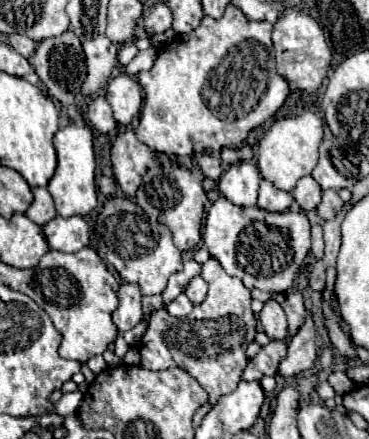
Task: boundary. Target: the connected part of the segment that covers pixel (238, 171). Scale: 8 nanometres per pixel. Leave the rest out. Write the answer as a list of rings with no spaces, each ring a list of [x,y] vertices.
[[[235,162],[223,176],[217,180],[219,192],[237,206],[255,206],[257,190],[259,190],[259,168],[249,162]]]

